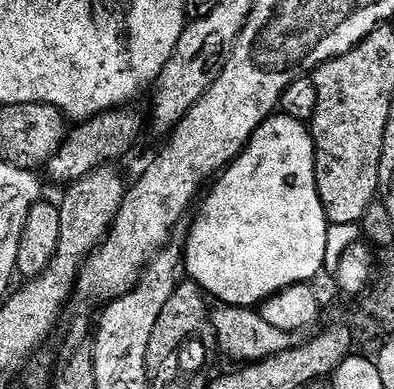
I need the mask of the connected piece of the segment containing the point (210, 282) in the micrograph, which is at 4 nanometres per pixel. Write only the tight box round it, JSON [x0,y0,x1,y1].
[183,112,330,308]

